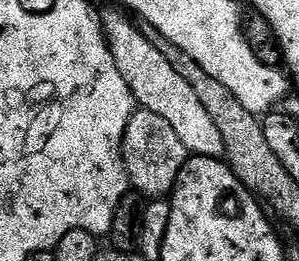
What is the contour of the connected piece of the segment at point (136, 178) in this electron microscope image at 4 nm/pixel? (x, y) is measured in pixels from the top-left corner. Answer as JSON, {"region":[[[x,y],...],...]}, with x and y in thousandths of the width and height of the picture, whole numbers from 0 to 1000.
{"region":[[[458,418],[441,437],[415,513],[415,644],[428,651],[438,728],[465,732],[498,766],[572,751],[595,663],[632,602],[595,510],[528,433]]]}

